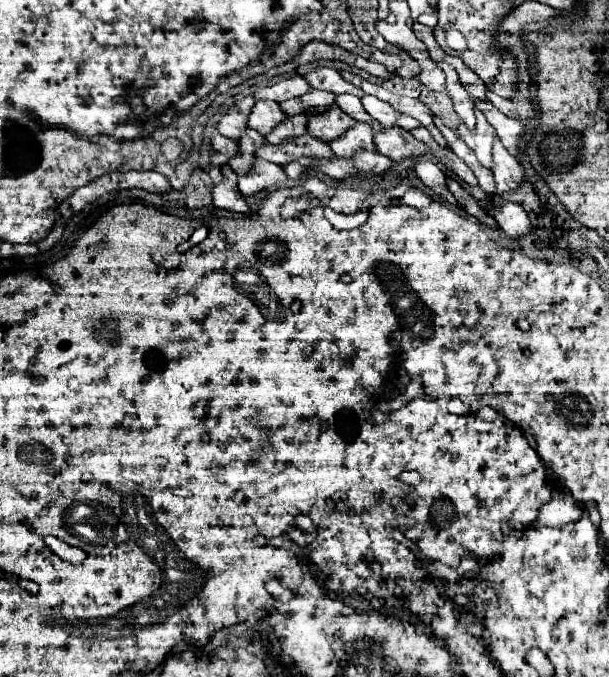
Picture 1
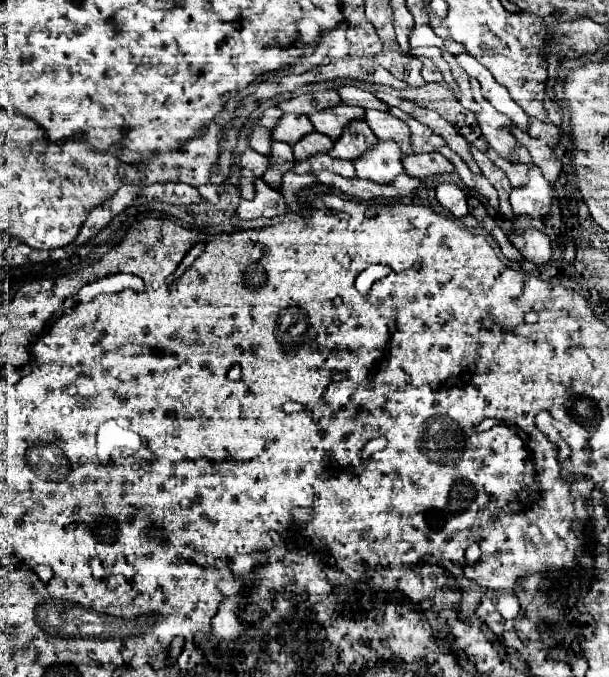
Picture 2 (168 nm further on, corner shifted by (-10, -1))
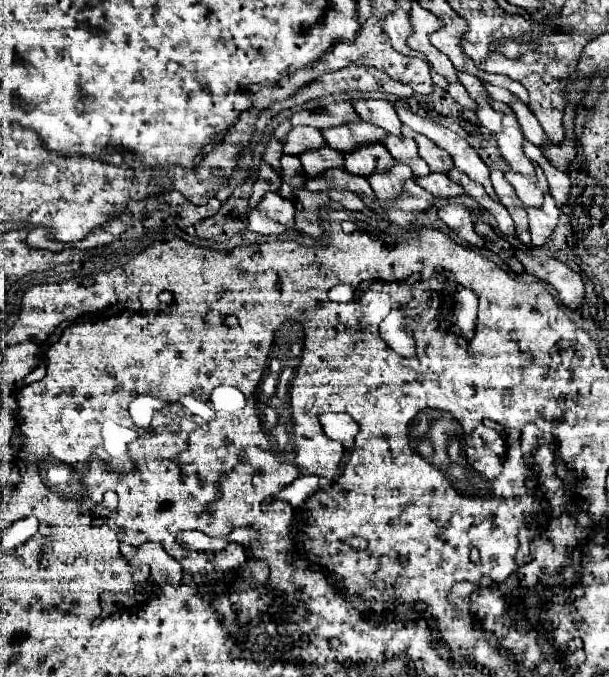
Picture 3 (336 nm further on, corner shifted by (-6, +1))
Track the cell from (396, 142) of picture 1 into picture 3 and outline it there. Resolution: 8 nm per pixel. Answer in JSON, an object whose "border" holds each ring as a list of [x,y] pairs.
{"border":[[[433,172],[425,178],[415,178],[415,180],[419,180],[419,184],[437,198],[453,198],[453,196],[463,196],[465,194],[463,188],[459,184],[455,186],[455,182],[451,182],[447,174]]]}

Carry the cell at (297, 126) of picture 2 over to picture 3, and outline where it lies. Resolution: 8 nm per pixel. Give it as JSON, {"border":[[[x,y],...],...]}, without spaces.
{"border":[[[297,126],[289,132],[283,148],[287,154],[291,156],[299,156],[303,152],[309,152],[309,150],[315,150],[315,148],[323,148],[327,146],[323,134],[317,130],[317,128],[311,128],[311,126]]]}

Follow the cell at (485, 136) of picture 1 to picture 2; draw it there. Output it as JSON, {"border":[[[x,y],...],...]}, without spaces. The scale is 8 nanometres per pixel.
{"border":[[[491,158],[493,164],[503,170],[511,182],[511,186],[521,186],[523,184],[523,178],[527,174],[527,166],[525,164],[517,164],[515,160],[501,160],[501,158]]]}

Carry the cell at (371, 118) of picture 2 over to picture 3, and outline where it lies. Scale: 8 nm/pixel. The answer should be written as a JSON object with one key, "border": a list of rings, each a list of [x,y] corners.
{"border":[[[387,136],[387,140],[383,142],[383,146],[391,152],[391,156],[395,160],[399,160],[401,164],[411,166],[415,176],[427,176],[431,170],[427,166],[427,162],[417,154],[417,144],[415,140],[409,138],[397,138],[397,136]]]}

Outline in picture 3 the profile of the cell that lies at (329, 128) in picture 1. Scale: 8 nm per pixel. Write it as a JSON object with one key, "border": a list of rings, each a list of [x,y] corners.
{"border":[[[371,144],[345,154],[345,170],[357,176],[371,176],[375,172],[387,172],[393,166],[393,158],[383,144]]]}

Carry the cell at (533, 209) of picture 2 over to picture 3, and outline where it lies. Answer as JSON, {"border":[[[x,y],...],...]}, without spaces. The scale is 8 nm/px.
{"border":[[[547,194],[545,204],[541,208],[527,208],[527,214],[529,214],[533,246],[541,248],[557,228],[559,208],[555,206],[555,200],[551,200],[551,194]]]}

